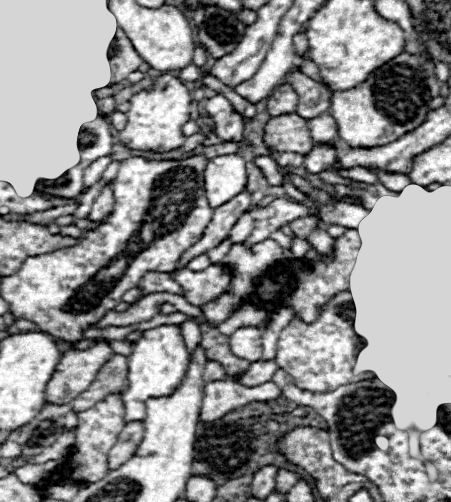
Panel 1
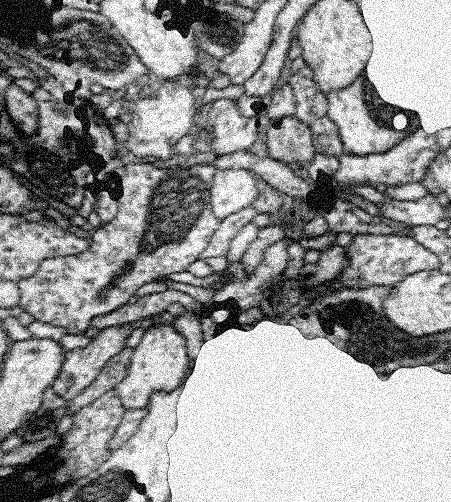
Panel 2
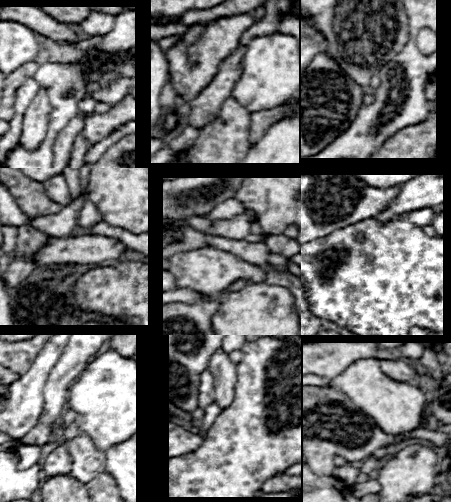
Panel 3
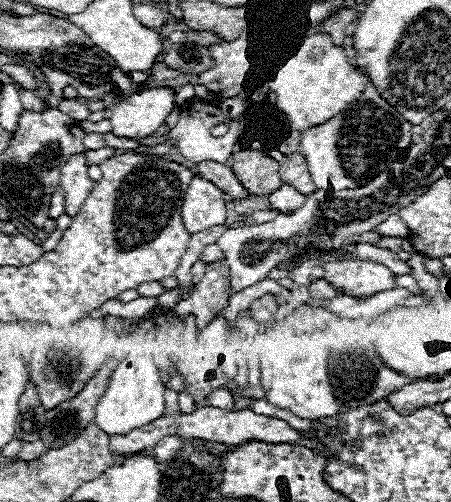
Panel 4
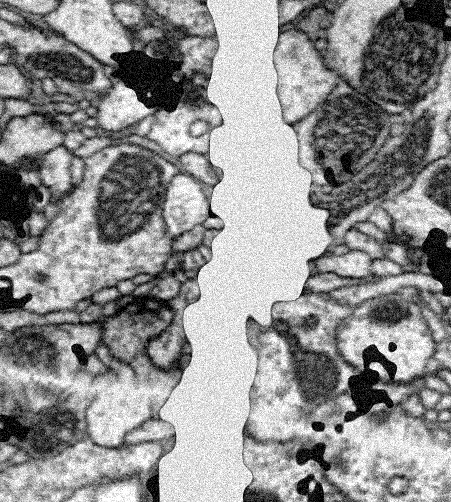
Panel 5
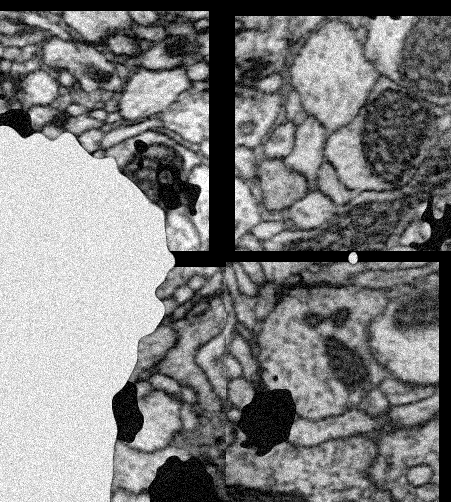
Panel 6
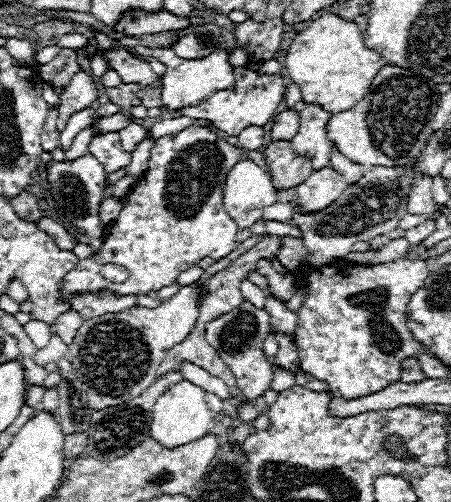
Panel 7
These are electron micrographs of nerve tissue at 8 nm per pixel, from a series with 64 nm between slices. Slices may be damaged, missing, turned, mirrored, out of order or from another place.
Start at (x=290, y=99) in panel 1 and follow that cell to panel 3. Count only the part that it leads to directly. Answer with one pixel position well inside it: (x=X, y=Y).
(x=59, y=463)

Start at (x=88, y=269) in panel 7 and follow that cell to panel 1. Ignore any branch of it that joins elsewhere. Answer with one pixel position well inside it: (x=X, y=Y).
(x=161, y=209)

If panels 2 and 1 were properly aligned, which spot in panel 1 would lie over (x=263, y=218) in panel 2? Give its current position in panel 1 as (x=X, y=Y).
(x=256, y=209)

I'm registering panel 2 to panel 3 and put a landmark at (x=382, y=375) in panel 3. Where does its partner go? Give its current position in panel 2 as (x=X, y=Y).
(x=147, y=7)

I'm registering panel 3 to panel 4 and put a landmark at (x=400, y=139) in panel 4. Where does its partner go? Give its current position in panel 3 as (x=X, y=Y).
(x=352, y=103)

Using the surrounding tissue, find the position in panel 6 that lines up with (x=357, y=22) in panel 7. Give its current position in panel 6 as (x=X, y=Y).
(x=354, y=35)

